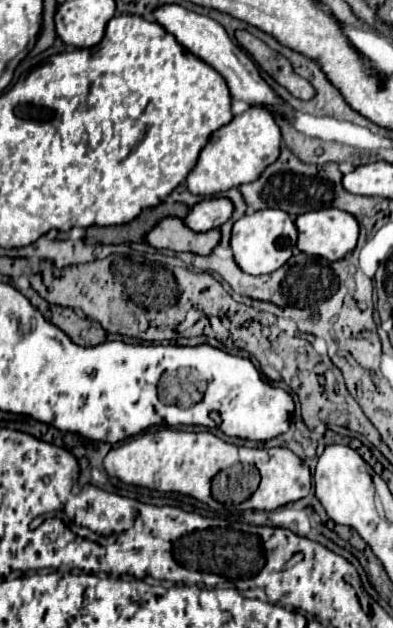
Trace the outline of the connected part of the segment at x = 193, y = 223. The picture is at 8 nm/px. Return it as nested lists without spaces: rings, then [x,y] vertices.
[[[211,198],[195,204],[185,218],[185,224],[195,232],[209,232],[225,224],[233,214],[233,204],[229,198]]]

